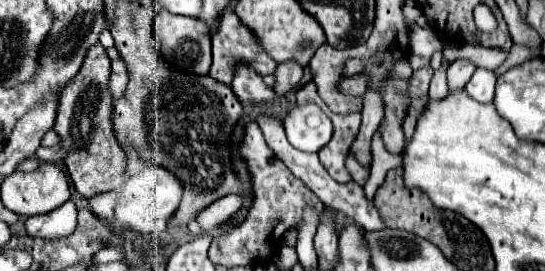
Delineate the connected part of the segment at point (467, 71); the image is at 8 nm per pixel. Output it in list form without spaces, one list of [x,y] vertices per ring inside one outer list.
[[[456,59],[450,67],[448,67],[448,87],[450,89],[456,89],[456,87],[464,87],[472,73],[474,73],[476,65],[468,59]]]

